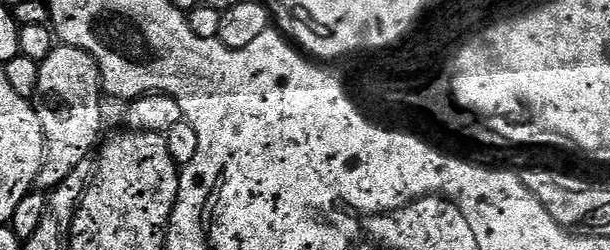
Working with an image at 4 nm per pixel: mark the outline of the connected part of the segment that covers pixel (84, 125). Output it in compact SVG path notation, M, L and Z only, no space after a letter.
M55 46L52 53L38 65L40 69L40 81L38 82L38 94L36 96L36 110L40 117L42 131L46 134L46 157L42 160L42 168L38 174L37 186L41 190L50 193L55 187L71 178L74 170L90 155L90 150L97 148L100 143L98 134L102 131L102 75L98 72L96 61L84 49Z

